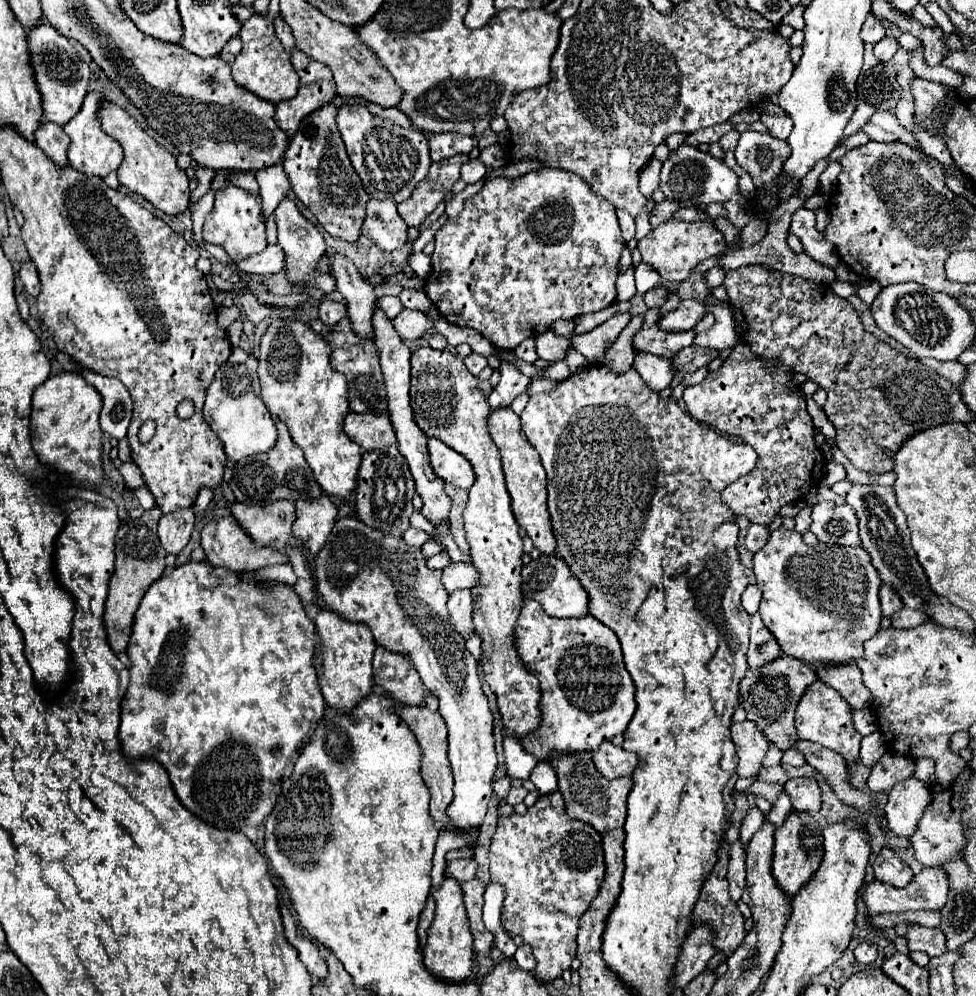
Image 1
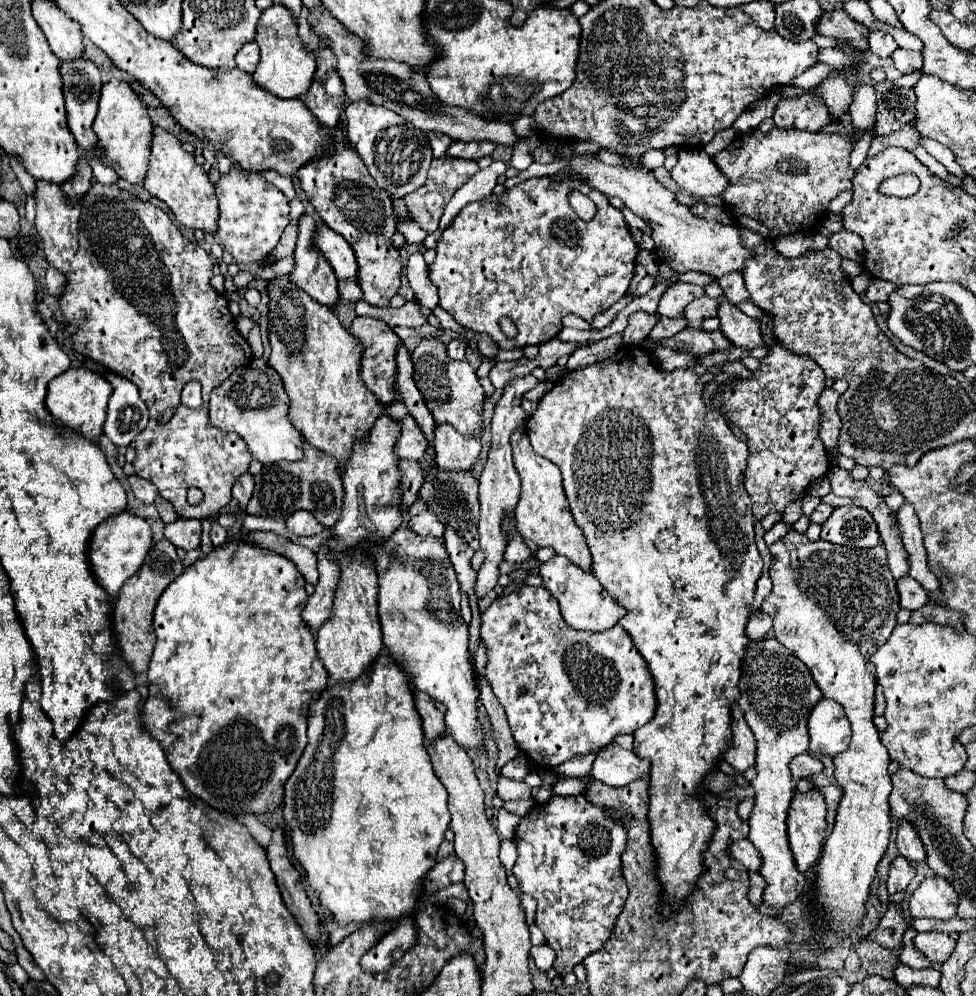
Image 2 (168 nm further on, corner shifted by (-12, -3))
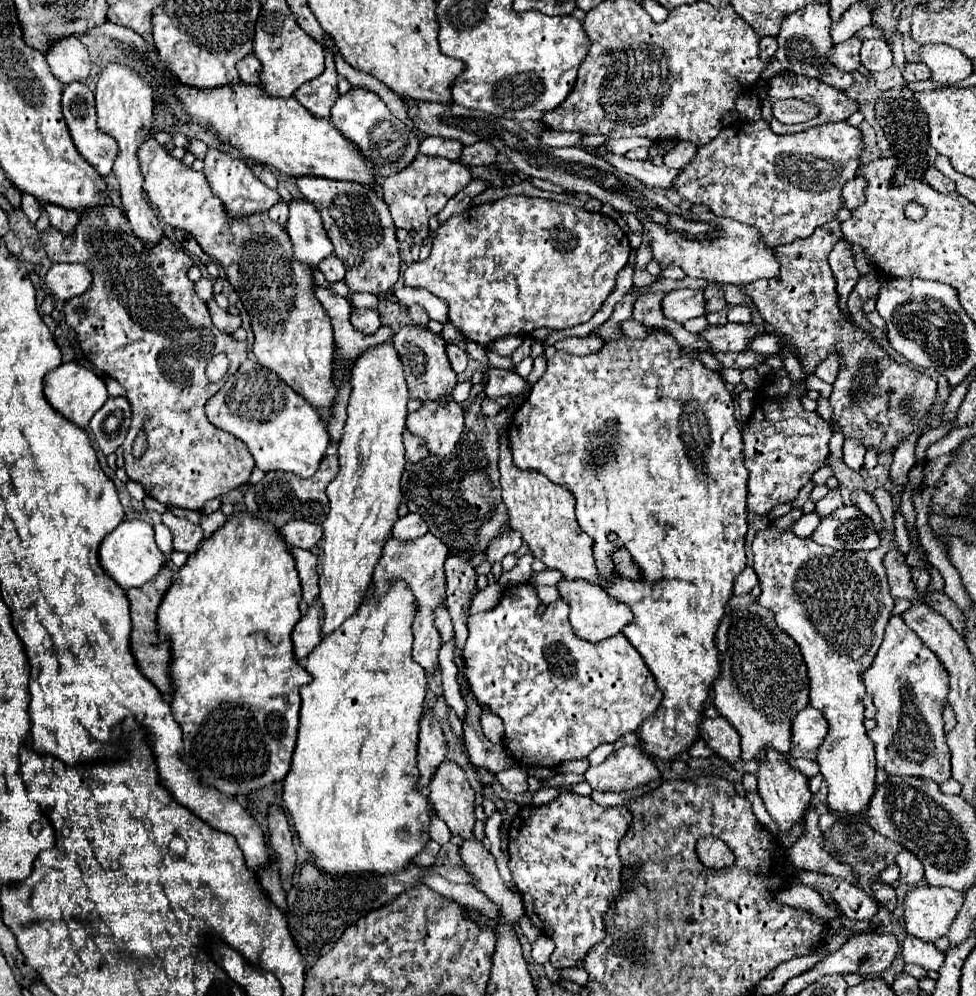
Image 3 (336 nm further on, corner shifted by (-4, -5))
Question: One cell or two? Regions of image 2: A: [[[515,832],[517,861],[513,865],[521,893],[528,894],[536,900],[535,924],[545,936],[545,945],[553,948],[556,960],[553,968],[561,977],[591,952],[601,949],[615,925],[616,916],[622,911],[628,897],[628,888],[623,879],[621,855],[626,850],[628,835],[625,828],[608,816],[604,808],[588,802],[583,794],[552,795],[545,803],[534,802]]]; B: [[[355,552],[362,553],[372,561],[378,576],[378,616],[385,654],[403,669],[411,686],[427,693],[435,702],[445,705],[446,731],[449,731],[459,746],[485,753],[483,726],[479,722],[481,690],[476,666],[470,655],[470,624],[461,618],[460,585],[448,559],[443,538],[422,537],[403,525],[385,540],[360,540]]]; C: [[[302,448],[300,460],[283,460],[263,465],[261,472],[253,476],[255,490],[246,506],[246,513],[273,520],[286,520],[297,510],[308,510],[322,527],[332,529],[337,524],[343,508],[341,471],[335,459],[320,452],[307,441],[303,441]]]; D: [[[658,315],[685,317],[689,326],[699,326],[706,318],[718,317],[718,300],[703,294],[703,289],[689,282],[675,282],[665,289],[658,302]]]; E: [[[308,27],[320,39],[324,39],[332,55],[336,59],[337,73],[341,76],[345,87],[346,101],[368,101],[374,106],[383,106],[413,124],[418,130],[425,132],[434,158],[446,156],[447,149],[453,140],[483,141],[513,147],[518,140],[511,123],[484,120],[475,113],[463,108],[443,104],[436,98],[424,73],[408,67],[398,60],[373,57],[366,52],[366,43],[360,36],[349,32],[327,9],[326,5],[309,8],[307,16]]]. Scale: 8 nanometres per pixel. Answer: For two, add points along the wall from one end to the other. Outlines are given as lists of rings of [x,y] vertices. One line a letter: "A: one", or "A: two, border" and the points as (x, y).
A: one
B: one
C: one
D: two, border (702, 293), (684, 308), (684, 316)
E: two, border (425, 132), (428, 130), (441, 132), (453, 139)

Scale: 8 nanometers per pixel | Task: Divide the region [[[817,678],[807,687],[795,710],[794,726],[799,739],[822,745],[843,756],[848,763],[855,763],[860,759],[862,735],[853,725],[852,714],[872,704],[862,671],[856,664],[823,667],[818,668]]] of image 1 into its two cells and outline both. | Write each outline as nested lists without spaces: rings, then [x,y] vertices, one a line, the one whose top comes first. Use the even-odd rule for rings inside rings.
[[[856,664],[818,668],[817,678],[834,687],[854,710],[871,706],[872,695],[865,686],[862,671]]]
[[[820,679],[807,687],[795,710],[794,726],[799,739],[813,742],[843,756],[848,763],[860,759],[860,744],[862,735],[856,731],[852,714],[854,709],[841,697],[839,691],[830,685],[825,685]]]

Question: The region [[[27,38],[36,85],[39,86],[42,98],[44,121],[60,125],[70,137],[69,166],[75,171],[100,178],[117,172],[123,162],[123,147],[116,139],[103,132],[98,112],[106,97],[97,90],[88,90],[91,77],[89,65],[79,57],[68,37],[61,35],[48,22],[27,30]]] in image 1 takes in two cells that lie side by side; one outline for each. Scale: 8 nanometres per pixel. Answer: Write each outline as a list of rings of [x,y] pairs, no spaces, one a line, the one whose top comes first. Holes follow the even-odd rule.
[[[48,22],[27,30],[27,38],[36,85],[39,86],[42,98],[44,121],[56,123],[64,128],[64,125],[67,125],[68,121],[71,121],[71,118],[75,117],[75,114],[81,110],[88,93],[91,69],[79,57],[79,53],[75,51],[75,47],[71,45],[68,37],[61,35]]]
[[[88,90],[79,113],[64,125],[65,134],[70,137],[68,146],[69,166],[75,171],[87,175],[104,178],[109,173],[117,172],[123,162],[123,147],[116,139],[103,132],[102,124],[98,118],[100,104],[106,100],[103,93],[97,90]]]

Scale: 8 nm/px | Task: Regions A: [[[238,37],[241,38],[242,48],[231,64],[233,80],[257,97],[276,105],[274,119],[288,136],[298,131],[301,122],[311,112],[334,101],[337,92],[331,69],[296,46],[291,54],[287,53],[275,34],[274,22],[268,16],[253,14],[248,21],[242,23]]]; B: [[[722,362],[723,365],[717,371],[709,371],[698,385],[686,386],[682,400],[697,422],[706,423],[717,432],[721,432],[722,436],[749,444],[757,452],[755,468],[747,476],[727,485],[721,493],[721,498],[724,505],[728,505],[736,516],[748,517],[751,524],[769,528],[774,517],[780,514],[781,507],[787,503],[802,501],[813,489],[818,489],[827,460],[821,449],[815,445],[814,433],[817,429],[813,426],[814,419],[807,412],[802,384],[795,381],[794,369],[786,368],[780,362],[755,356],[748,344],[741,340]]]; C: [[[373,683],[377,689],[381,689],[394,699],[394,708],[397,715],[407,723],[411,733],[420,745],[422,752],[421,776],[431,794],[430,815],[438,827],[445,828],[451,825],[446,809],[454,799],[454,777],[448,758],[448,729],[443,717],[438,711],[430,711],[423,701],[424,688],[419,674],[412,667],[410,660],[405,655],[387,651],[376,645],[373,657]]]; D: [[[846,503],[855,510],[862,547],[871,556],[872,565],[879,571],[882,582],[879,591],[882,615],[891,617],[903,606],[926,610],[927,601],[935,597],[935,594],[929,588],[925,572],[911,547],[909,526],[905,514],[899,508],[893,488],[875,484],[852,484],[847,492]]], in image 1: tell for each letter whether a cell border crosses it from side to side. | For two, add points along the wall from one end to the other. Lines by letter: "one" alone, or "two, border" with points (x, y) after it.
A: two, border (290, 54), (289, 58), (299, 78), (298, 88), (293, 96), (280, 101), (276, 105)
B: one
C: two, border (394, 701), (397, 700), (406, 705), (423, 704)
D: two, border (882, 584), (888, 584), (898, 594), (904, 605)

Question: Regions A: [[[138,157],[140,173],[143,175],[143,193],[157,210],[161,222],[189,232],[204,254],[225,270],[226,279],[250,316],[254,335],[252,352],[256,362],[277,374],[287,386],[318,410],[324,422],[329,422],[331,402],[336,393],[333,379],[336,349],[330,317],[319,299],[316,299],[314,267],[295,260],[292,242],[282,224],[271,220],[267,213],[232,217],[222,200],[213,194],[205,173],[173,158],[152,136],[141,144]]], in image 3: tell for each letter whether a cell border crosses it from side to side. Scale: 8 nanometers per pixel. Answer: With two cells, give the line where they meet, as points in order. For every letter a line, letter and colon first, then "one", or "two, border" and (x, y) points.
A: one

